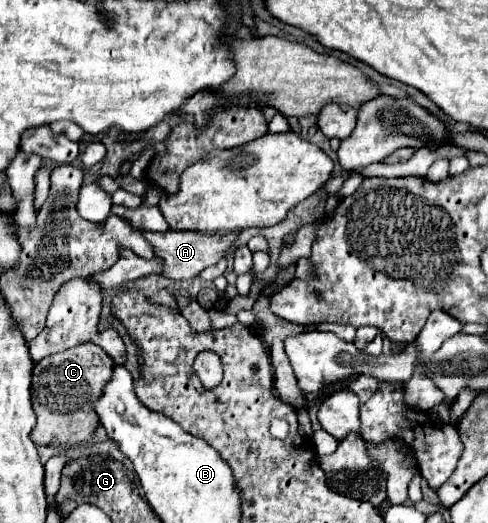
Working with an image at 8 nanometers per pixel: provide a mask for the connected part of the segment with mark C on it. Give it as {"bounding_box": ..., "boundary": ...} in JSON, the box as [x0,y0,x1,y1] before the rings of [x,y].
{"bounding_box":[31,343,113,445],"boundary":[[[79,343],[67,351],[49,355],[35,363],[33,367],[33,383],[31,383],[31,403],[33,411],[37,415],[37,425],[31,431],[31,441],[35,445],[51,445],[51,443],[67,443],[77,445],[91,441],[97,431],[97,413],[93,411],[93,403],[101,397],[101,391],[105,389],[105,383],[109,383],[109,377],[113,375],[113,361],[111,357],[95,343]]]}

